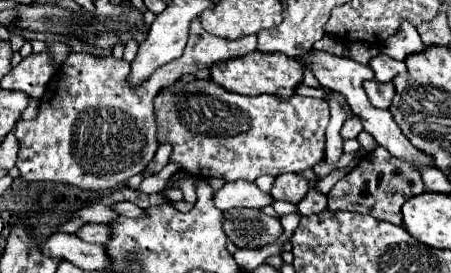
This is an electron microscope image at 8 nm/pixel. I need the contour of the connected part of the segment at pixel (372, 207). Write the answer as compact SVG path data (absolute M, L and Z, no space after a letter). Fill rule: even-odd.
M377 147L375 151L367 153L357 167L347 173L341 181L335 183L335 187L329 191L329 209L331 211L357 211L357 213L367 213L373 215L379 221L389 221L395 225L401 225L401 205L413 197L423 193L423 179L421 175L411 169L407 163L397 161L387 149Z

